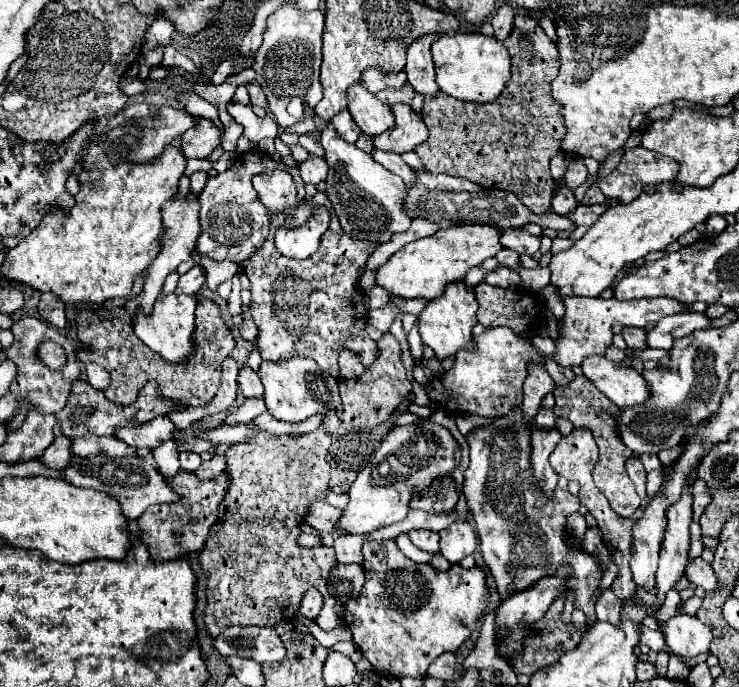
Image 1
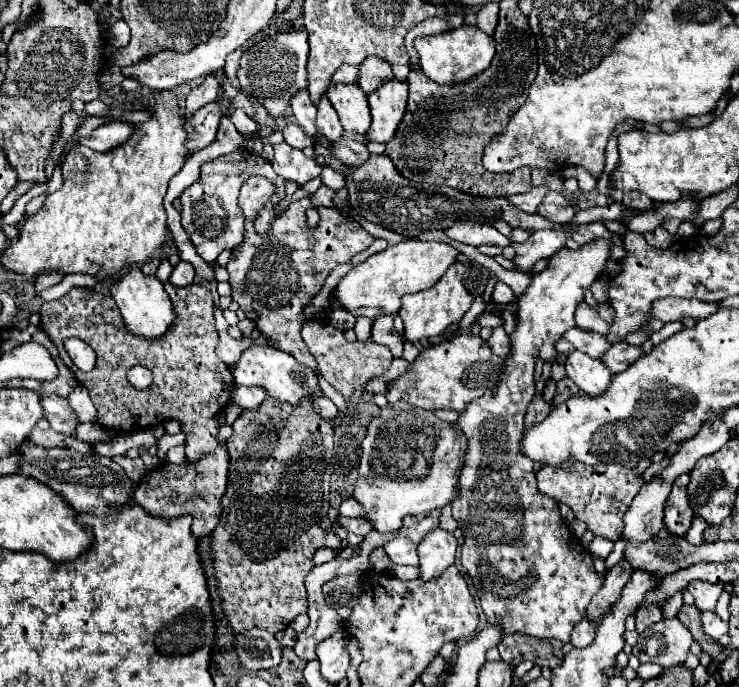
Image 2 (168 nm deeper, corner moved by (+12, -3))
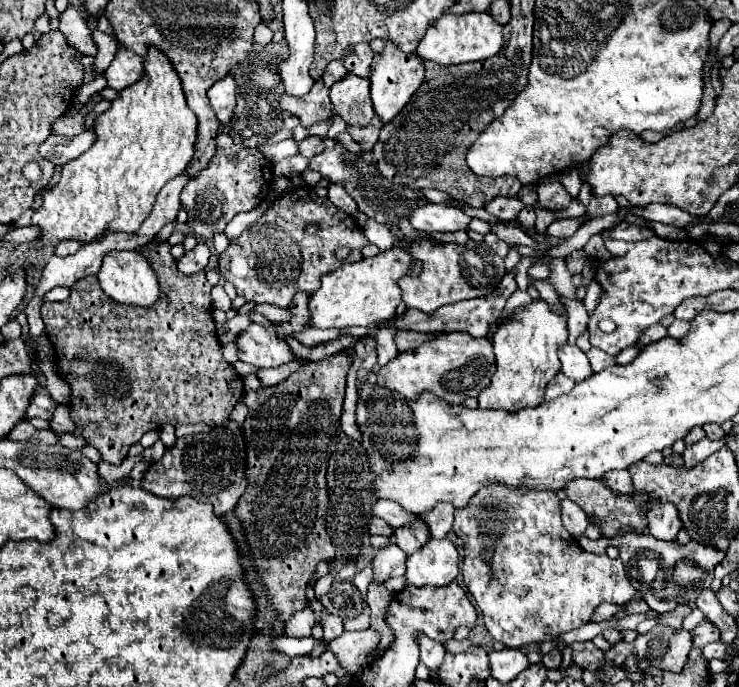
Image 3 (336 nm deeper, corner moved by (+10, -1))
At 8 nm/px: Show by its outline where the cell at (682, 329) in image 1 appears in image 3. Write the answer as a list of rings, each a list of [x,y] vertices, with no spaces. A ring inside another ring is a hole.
[[[590,348],[590,350],[586,352],[586,356],[588,356],[590,366],[592,366],[592,370],[594,370],[594,372],[600,372],[600,370],[608,368],[610,364],[614,364],[614,356],[610,356],[610,354],[602,352],[600,348]]]

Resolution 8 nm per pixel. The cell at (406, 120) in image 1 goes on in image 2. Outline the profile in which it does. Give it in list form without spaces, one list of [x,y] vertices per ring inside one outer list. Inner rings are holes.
[[[398,78],[388,80],[378,90],[368,94],[370,110],[372,110],[372,126],[368,130],[370,142],[390,142],[402,122],[406,112],[408,86]]]

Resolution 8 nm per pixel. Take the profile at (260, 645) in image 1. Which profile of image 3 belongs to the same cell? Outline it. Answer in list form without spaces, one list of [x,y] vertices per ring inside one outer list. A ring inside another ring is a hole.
[[[280,636],[280,638],[272,638],[272,644],[270,648],[294,658],[294,656],[302,656],[302,654],[308,654],[312,652],[314,648],[314,638],[308,636],[308,638],[290,638],[290,636]]]

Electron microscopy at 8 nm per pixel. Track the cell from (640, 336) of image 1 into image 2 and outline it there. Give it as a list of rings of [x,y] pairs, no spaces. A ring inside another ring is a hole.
[[[586,302],[584,304],[578,304],[578,308],[576,308],[576,324],[580,328],[590,328],[590,330],[602,334],[602,336],[606,336],[608,330],[610,330],[608,328],[608,322],[604,322],[598,316],[598,312],[594,312]]]

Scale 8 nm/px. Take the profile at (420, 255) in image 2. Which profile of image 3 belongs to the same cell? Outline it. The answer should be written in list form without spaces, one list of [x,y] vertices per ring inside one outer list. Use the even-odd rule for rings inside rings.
[[[398,246],[380,252],[374,258],[362,258],[358,262],[342,264],[338,270],[332,270],[322,276],[322,286],[318,292],[310,296],[310,328],[352,328],[364,326],[368,328],[374,322],[390,320],[396,314],[396,306],[402,302],[398,278],[412,268],[412,274],[418,274],[418,262],[414,262],[408,250],[400,250]]]

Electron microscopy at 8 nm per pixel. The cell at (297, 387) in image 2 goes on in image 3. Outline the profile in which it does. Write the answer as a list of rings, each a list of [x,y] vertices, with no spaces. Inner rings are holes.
[[[250,324],[236,336],[238,358],[258,368],[274,368],[294,360],[294,354],[284,338],[278,336],[276,328]]]

